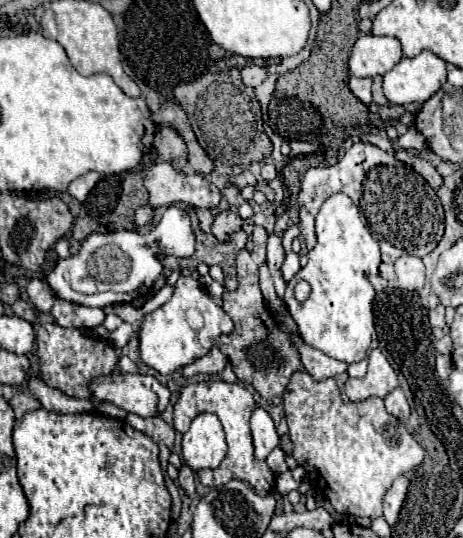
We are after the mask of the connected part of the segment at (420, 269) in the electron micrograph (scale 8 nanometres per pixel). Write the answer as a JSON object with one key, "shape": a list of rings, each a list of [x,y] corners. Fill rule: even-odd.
{"shape":[[[400,257],[394,267],[400,289],[418,291],[424,287],[424,263],[420,257]]]}

